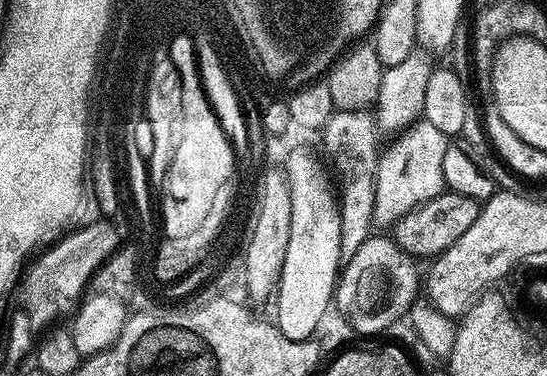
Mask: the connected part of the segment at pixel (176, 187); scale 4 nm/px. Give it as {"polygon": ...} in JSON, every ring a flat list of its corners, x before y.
{"polygon":[[187,35,174,36,171,41,176,45,176,64,180,65,186,78,184,81,184,145,180,145,180,157,176,157,176,169,172,169,172,177,168,177,168,183,162,189,169,194,168,234,182,237,195,232,195,229,203,224,208,209,211,209,219,183,223,183,227,175,233,175,238,160,233,153,231,142,224,134,204,94,196,50,193,49,193,38]]}

